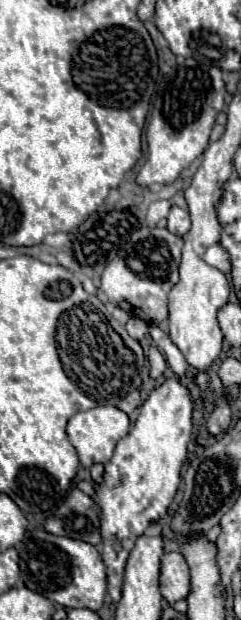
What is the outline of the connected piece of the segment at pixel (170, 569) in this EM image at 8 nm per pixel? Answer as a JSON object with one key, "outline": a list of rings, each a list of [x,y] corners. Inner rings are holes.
{"outline":[[[163,553],[159,589],[167,603],[185,599],[189,593],[189,565],[181,553]]]}

